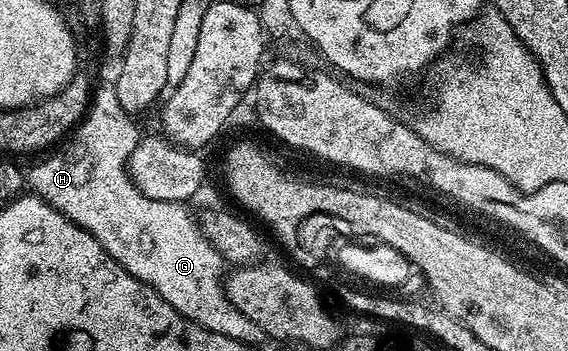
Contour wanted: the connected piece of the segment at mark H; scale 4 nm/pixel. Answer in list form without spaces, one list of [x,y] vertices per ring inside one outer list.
[[[112,83],[101,84],[98,88],[96,85],[88,108],[72,131],[73,138],[68,137],[57,152],[30,168],[27,174],[30,189],[91,235],[105,232],[101,224],[117,224],[117,220],[125,220],[121,212],[129,208],[129,200],[147,198],[135,187],[128,173],[130,151],[139,139],[133,119],[120,106]]]

